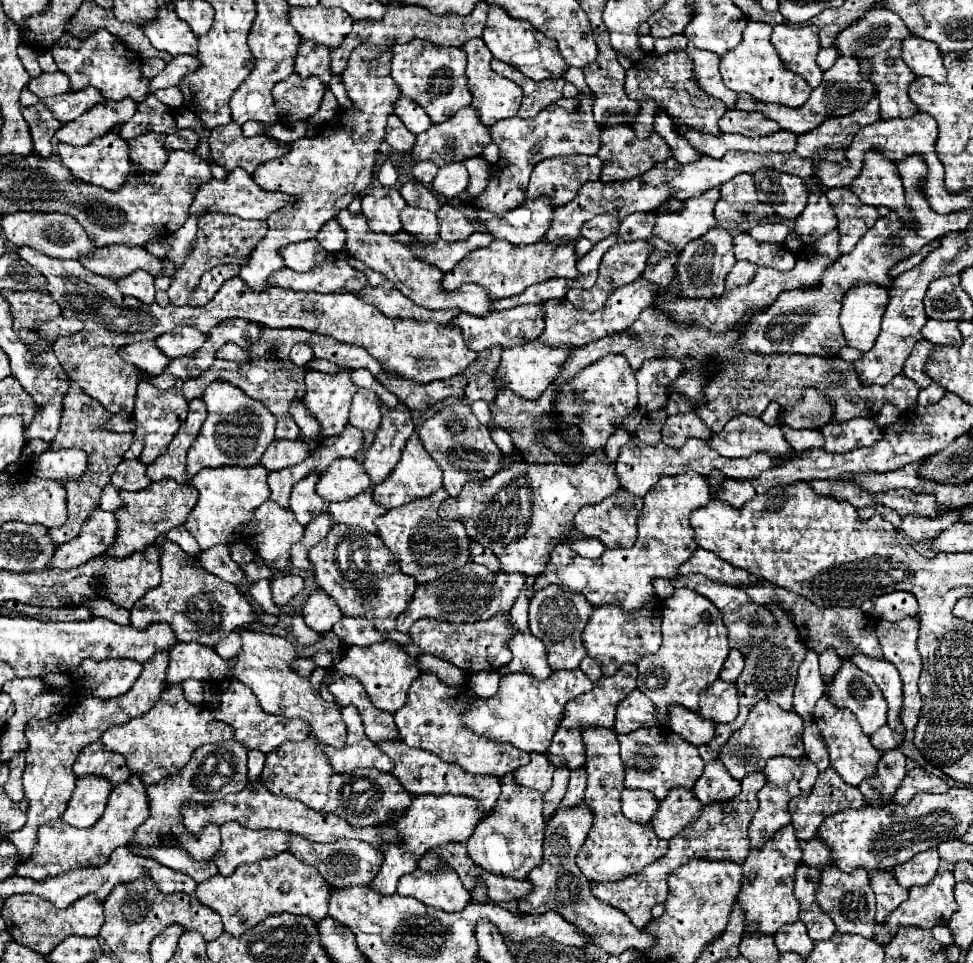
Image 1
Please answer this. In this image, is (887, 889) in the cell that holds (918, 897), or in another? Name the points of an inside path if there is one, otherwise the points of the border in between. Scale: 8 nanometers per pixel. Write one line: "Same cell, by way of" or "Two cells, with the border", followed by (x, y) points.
Two cells, with the border (877, 926), (883, 925), (885, 922), (887, 922), (887, 918), (903, 902), (905, 902), (905, 900), (908, 900), (908, 889)

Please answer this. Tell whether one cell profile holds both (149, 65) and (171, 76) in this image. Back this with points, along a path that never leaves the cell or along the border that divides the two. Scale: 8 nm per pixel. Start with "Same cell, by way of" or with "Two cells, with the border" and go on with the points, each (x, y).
Two cells, with the border (150, 79), (153, 79), (155, 76), (157, 76), (157, 74), (159, 74), (159, 72), (162, 72), (165, 69), (166, 63)

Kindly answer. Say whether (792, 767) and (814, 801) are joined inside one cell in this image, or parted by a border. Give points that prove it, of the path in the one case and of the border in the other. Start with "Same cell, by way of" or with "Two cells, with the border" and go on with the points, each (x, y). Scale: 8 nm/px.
Two cells, with the border (791, 823), (791, 813), (788, 809), (789, 802), (793, 798), (804, 797), (805, 794), (809, 794), (820, 773)

